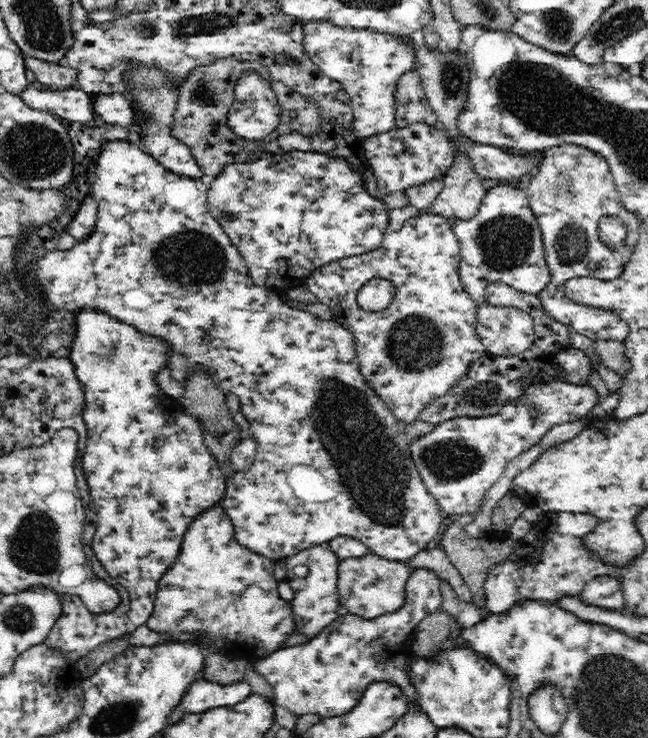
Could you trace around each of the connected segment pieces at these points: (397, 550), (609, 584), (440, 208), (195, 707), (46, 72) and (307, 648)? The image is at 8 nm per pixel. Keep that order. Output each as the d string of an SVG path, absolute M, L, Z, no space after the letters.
M127 139L108 144L98 160L98 178L91 192L91 197L98 208L96 232L88 240L77 243L72 250L47 252L40 257L34 257L26 266L18 266L15 263L4 266L6 270L4 284L6 286L14 284L15 295L24 292L24 296L36 296L40 304L48 310L54 312L68 310L74 316L82 311L94 311L128 325L142 335L154 337L166 347L165 366L174 383L186 386L193 374L204 373L221 391L238 396L241 402L240 412L250 420L250 429L257 449L252 468L234 472L227 480L226 496L221 506L232 523L234 539L240 546L277 561L294 556L317 544L330 542L339 536L351 536L367 544L372 554L409 565L410 560L418 552L427 549L428 542L436 538L436 533L443 531L443 525L441 508L437 500L427 491L417 467L410 458L409 435L404 428L407 423L398 421L382 399L379 399L366 384L358 368L354 339L350 331L346 330L336 318L322 320L298 308L292 300L288 304L288 299L282 298L279 291L268 290L254 283L252 272L239 248L226 234L221 222L209 213L208 192L207 180L192 179L166 171L166 168L163 168L150 154L141 150L138 145L129 143Z
M592 579L575 598L586 606L616 612L623 609L622 593L617 589L614 579Z
M456 155L454 168L444 179L444 188L433 205L422 213L438 213L452 221L476 218L487 193L478 176L462 156Z
M202 678L188 688L181 706L186 714L202 714L210 708L240 704L252 694L252 686L245 681L220 685Z
M25 55L26 66L35 74L35 78L54 91L73 89L79 83L79 70L68 67L66 63L48 62Z
M419 568L408 579L405 593L405 605L396 612L378 617L376 620L360 620L354 615L346 615L344 620L340 616L336 622L328 625L322 632L316 635L312 642L302 646L287 647L278 650L268 657L263 657L254 662L254 669L259 672L274 689L274 704L290 713L299 716L305 714L321 714L323 717L338 716L348 712L360 698L368 683L373 680L396 680L401 685L408 700L414 697L414 690L406 685L406 662L412 652L408 648L408 637L413 633L415 626L420 624L426 615L432 614L441 608L439 577L434 571Z

